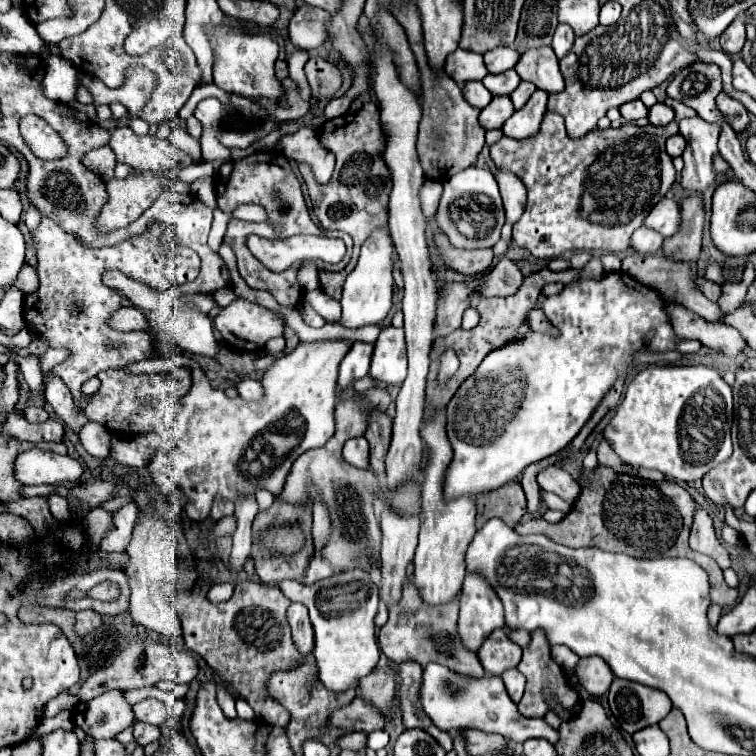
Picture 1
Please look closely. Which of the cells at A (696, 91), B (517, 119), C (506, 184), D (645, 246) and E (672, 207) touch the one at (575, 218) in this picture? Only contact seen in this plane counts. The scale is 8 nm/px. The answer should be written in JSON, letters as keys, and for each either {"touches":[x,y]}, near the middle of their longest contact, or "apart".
{"A":{"touches":[681,102]},"B":{"touches":[527,136]},"C":{"touches":[523,184]},"D":{"touches":[632,234]},"E":{"touches":[652,208]}}

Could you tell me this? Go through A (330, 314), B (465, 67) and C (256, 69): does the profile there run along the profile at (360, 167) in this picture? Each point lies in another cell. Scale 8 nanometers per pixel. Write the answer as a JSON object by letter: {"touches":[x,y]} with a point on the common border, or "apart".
{"A":{"touches":[327,293]},"B":"apart","C":"apart"}

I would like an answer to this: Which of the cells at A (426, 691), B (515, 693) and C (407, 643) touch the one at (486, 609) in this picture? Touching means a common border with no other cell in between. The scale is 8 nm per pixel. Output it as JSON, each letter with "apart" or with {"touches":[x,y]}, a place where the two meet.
{"A":"apart","B":"apart","C":{"touches":[457,627]}}

